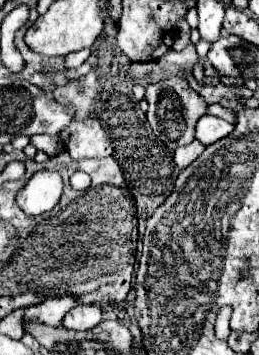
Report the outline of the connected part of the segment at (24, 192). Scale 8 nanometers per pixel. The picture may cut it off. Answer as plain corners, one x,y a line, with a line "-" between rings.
39,171
17,193
17,205
27,215
41,215
53,209
53,205
61,197
61,191
63,191
63,179
59,173

